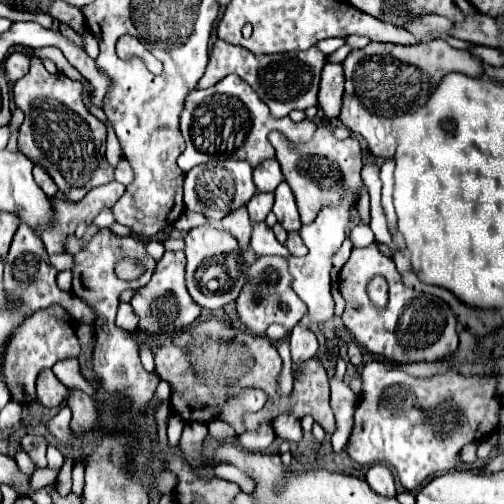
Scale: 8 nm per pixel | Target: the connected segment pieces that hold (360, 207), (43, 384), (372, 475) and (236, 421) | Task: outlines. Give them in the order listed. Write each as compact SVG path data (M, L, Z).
M365 191L363 195L361 195L361 199L359 199L359 203L357 203L357 213L359 213L359 217L361 217L361 223L365 223L365 225L369 225L369 193Z
M43 369L37 377L37 399L45 407L57 407L65 397L69 395L69 389L55 377L51 369Z
M373 465L367 475L365 475L367 483L371 485L371 489L377 493L377 495L383 495L383 497L395 497L395 479L389 471L389 467L385 465Z
M243 389L239 395L235 397L227 397L225 405L221 409L219 419L229 423L237 435L245 433L245 425L243 425L243 417L247 413L255 413L259 409L263 409L267 403L267 393L261 389Z

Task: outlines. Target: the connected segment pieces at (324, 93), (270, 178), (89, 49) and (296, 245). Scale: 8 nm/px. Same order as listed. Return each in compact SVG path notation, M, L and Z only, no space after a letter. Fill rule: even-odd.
M327 63L323 67L321 83L319 83L319 109L327 119L337 119L341 113L341 97L343 97L343 67L335 63Z
M277 159L263 161L253 171L253 181L255 181L255 185L257 185L259 191L273 193L277 189L277 185L283 181L283 173L281 173L281 167L279 167L279 161Z
M89 32L83 33L83 43L86 53L93 59L99 54L99 44L97 38Z
M289 233L289 239L287 239L285 245L287 245L287 249L291 251L291 255L295 255L295 257L307 255L307 247L305 247L303 239L299 237L299 233Z

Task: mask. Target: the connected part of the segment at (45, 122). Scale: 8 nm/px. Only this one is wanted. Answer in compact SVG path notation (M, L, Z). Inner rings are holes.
M31 57L29 73L13 85L13 101L25 113L19 129L19 149L51 175L69 201L81 201L93 187L111 183L115 171L105 159L105 125L87 111L81 93L81 81L51 75L39 57Z

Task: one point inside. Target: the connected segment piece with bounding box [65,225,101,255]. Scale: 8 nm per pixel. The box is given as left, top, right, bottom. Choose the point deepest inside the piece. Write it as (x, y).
(73, 244)

